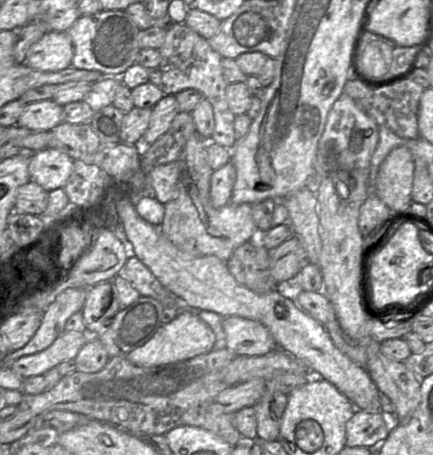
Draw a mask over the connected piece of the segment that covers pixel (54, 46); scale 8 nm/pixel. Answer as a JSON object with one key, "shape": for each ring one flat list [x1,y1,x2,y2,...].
{"shape":[[48,31,27,51,25,64,42,72,56,72,71,66,74,46,67,32]]}

